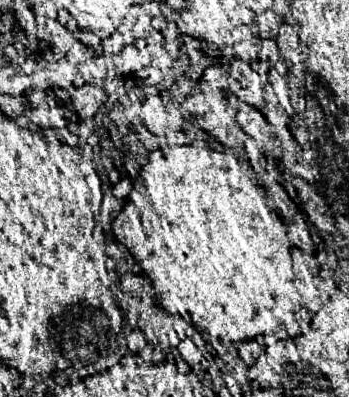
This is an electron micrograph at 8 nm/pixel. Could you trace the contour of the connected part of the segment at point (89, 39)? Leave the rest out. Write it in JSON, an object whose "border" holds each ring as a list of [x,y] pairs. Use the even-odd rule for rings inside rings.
{"border":[[[77,29],[77,31],[75,31],[75,37],[77,37],[79,41],[83,41],[85,45],[91,45],[91,47],[97,47],[99,41],[101,41],[101,39],[99,39],[95,33],[91,33],[89,29]]]}

